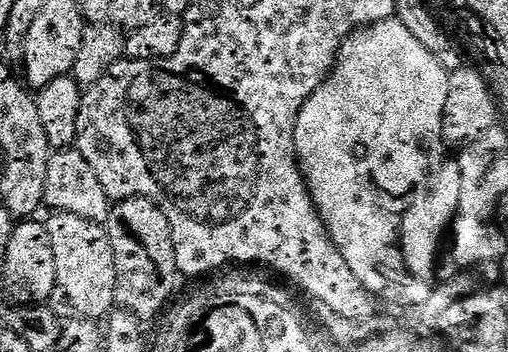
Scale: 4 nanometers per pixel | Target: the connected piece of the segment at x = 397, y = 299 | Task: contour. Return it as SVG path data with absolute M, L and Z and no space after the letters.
M397 20L377 22L374 26L364 26L361 30L353 30L346 37L338 58L334 62L334 69L326 77L325 84L316 88L316 92L312 92L312 96L298 113L294 133L298 167L302 169L302 175L310 190L320 220L326 225L330 239L336 244L340 256L344 256L348 268L352 268L356 280L360 280L360 284L364 284L364 288L368 288L374 293L374 297L383 303L395 302L398 306L422 308L436 287L435 259L444 238L442 233L445 230L447 233L451 229L455 219L457 206L460 204L461 190L461 168L453 157L450 159L449 152L451 151L448 149L446 139L442 136L444 104L448 104L449 83L450 74L441 66L440 60L432 56L431 52L428 52L428 49L424 48L415 36L412 36L404 24Z

